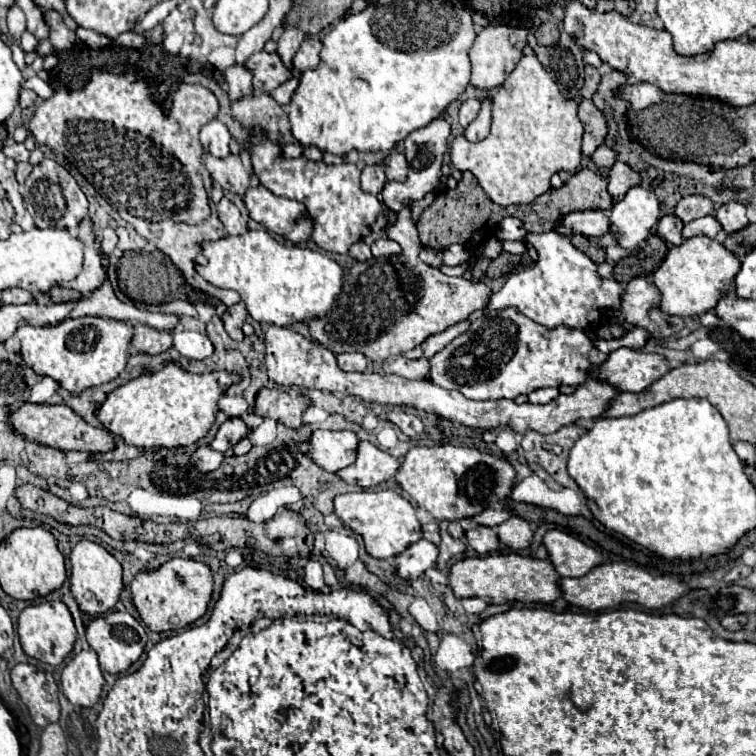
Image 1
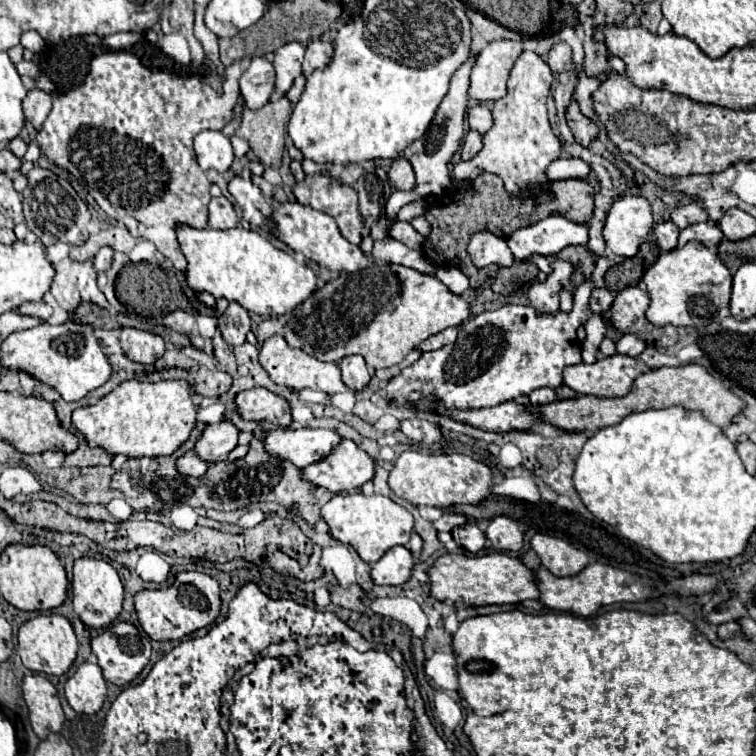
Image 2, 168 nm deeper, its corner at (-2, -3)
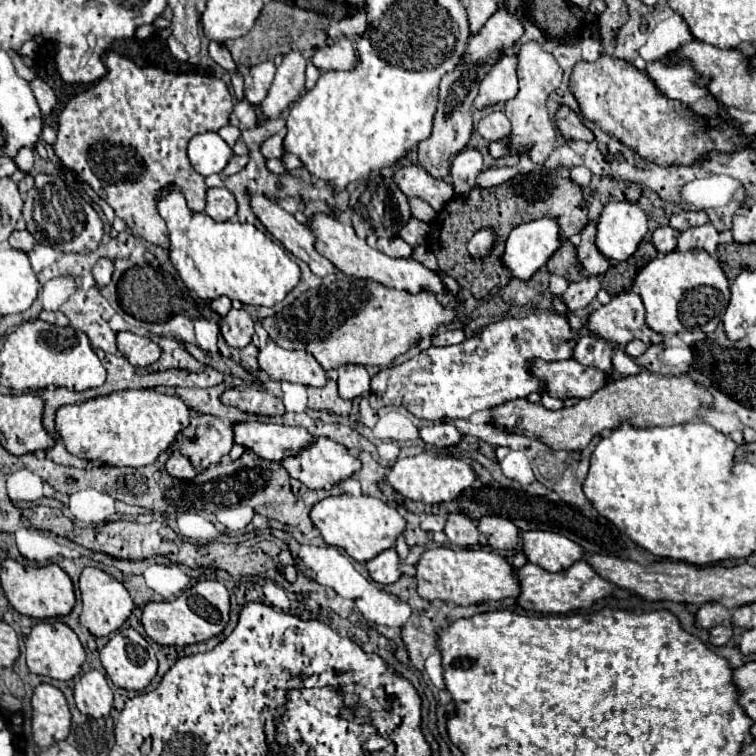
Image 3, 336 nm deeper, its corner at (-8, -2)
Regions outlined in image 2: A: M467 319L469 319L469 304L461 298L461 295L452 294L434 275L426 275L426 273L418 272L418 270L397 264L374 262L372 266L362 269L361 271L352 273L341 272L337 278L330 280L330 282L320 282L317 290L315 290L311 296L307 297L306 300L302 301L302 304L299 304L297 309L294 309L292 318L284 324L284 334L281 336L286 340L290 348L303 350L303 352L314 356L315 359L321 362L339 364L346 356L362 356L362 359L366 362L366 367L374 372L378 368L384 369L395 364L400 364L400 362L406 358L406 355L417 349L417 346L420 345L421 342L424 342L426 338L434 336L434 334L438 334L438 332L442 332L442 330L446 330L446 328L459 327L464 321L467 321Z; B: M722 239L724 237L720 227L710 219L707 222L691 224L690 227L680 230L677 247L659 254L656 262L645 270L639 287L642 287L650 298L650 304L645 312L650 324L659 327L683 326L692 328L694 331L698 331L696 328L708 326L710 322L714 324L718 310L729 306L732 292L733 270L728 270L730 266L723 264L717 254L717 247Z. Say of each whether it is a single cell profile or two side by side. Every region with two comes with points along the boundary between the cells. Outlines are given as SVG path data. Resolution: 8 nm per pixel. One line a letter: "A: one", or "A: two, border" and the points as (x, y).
A: one
B: two, border (677, 247), (681, 247), (690, 240), (693, 240), (703, 243), (716, 251)

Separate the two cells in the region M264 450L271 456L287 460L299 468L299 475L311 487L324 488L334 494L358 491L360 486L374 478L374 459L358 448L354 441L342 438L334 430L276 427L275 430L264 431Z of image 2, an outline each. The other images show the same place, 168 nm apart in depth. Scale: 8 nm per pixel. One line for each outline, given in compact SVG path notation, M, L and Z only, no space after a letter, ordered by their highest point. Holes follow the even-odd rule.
M276 427L275 430L264 431L261 442L271 456L278 456L278 459L287 460L295 468L302 469L322 460L340 440L342 437L334 430Z
M342 438L339 444L331 448L331 452L327 453L327 456L322 457L322 460L314 461L300 469L299 475L306 480L306 483L311 484L311 487L324 488L334 494L347 493L352 490L358 491L360 486L374 478L375 463L376 461L358 448L354 441Z

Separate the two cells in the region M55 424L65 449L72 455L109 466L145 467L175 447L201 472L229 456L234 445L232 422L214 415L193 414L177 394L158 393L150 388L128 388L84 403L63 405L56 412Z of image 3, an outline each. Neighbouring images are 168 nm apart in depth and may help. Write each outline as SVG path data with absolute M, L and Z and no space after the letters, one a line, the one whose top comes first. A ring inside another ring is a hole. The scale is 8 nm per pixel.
M128 388L89 399L84 403L63 405L56 412L56 430L72 455L100 461L103 465L145 467L175 447L177 436L189 425L190 407L182 398L158 393L150 388Z
M194 413L189 425L177 436L175 448L182 455L186 455L192 465L199 472L215 467L224 456L229 456L233 443L233 423L222 420L214 415Z

